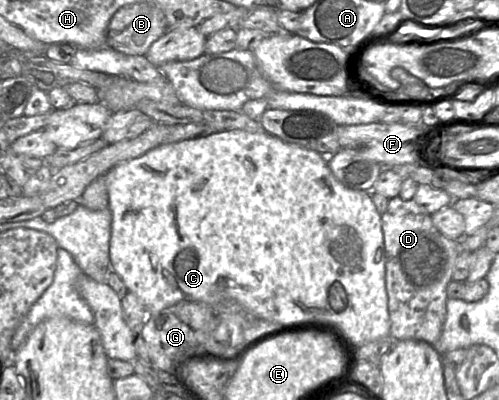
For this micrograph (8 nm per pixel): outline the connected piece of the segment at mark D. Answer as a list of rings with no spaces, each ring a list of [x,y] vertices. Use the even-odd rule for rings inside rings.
[[[399,196],[389,199],[387,210],[381,215],[381,224],[386,252],[385,282],[390,336],[394,341],[415,339],[434,345],[440,339],[446,319],[447,286],[453,280],[455,261],[462,252],[461,240],[444,236],[434,226],[430,214],[413,199],[402,200]]]

